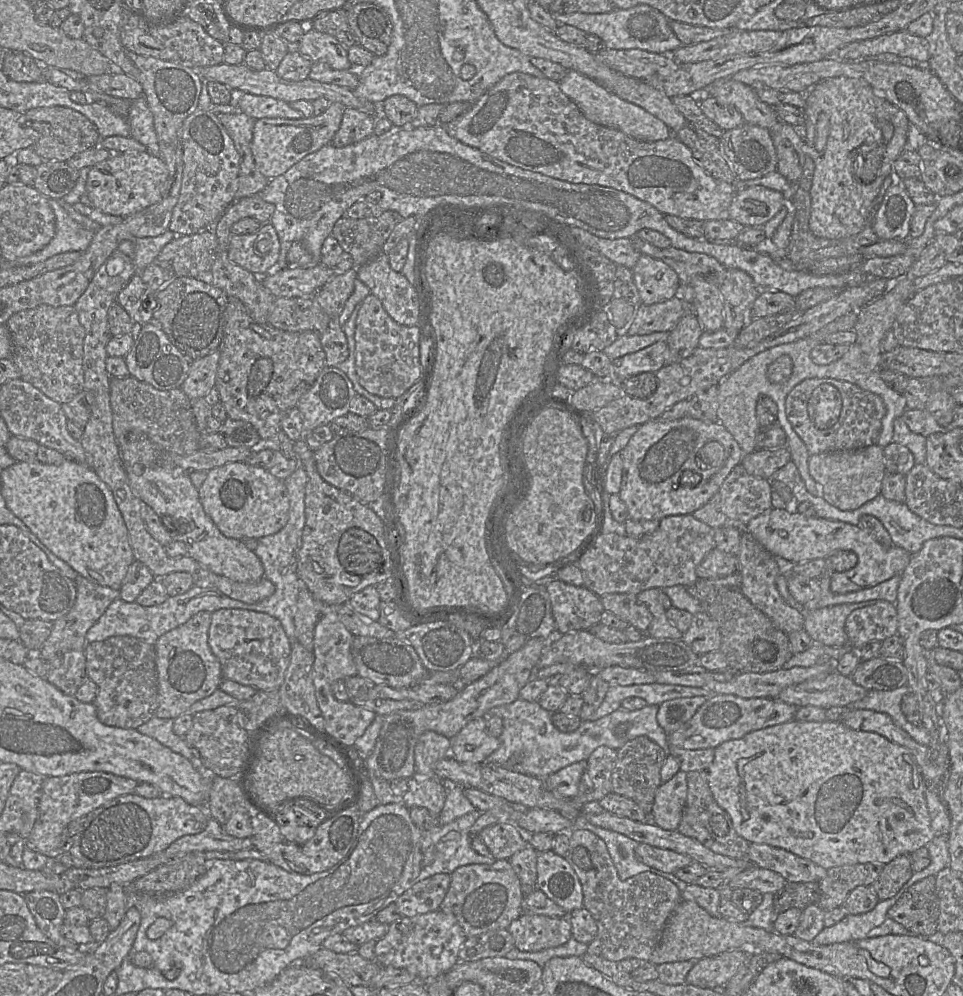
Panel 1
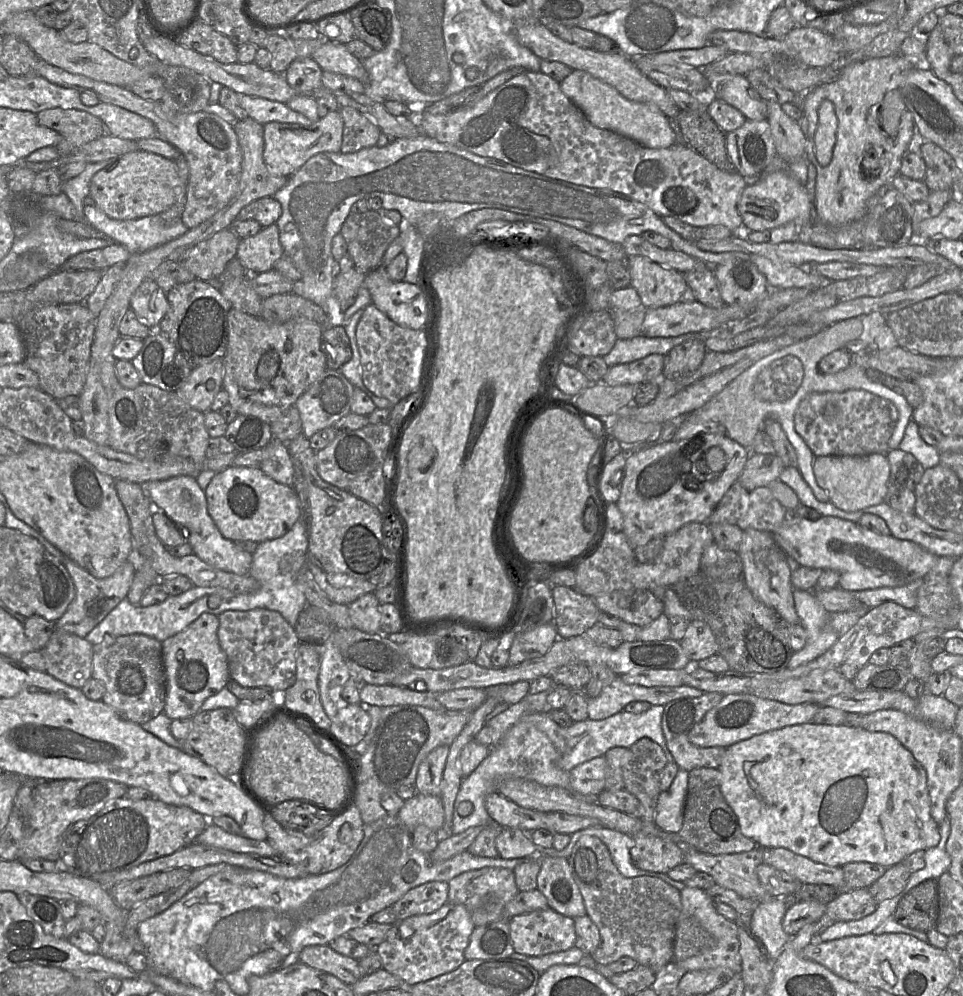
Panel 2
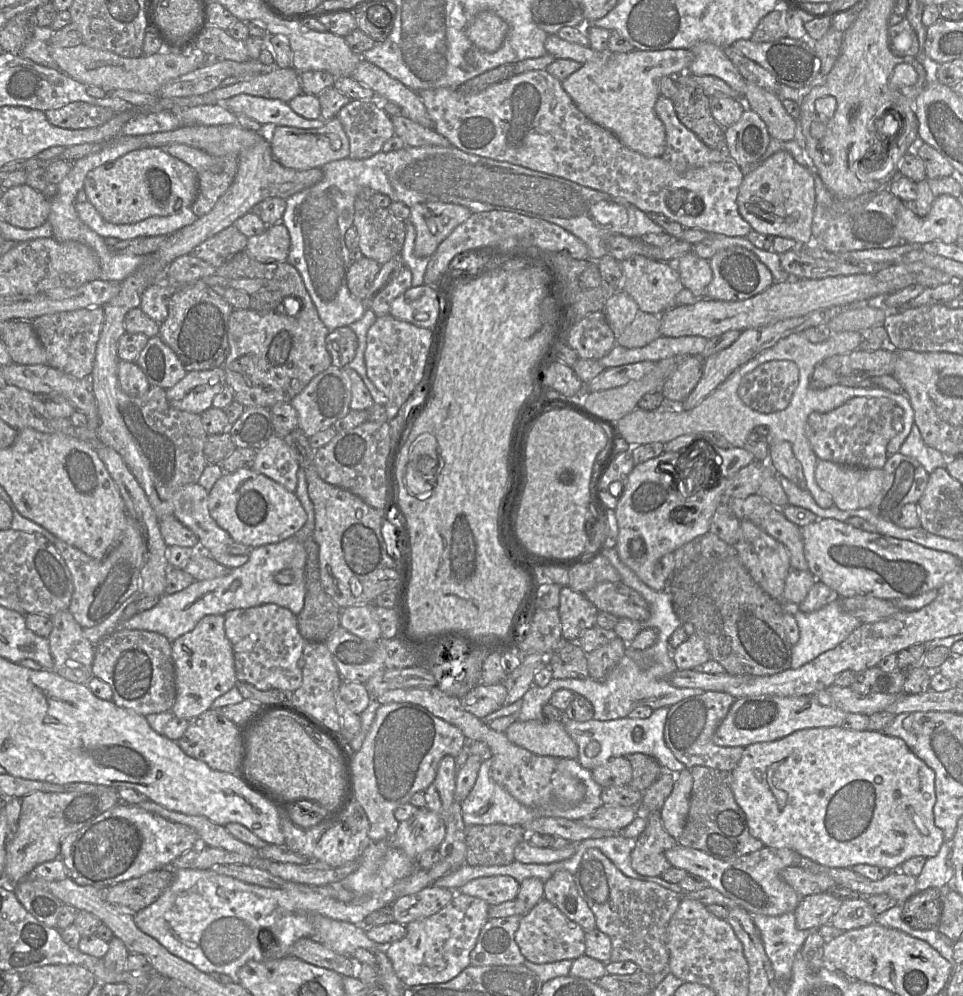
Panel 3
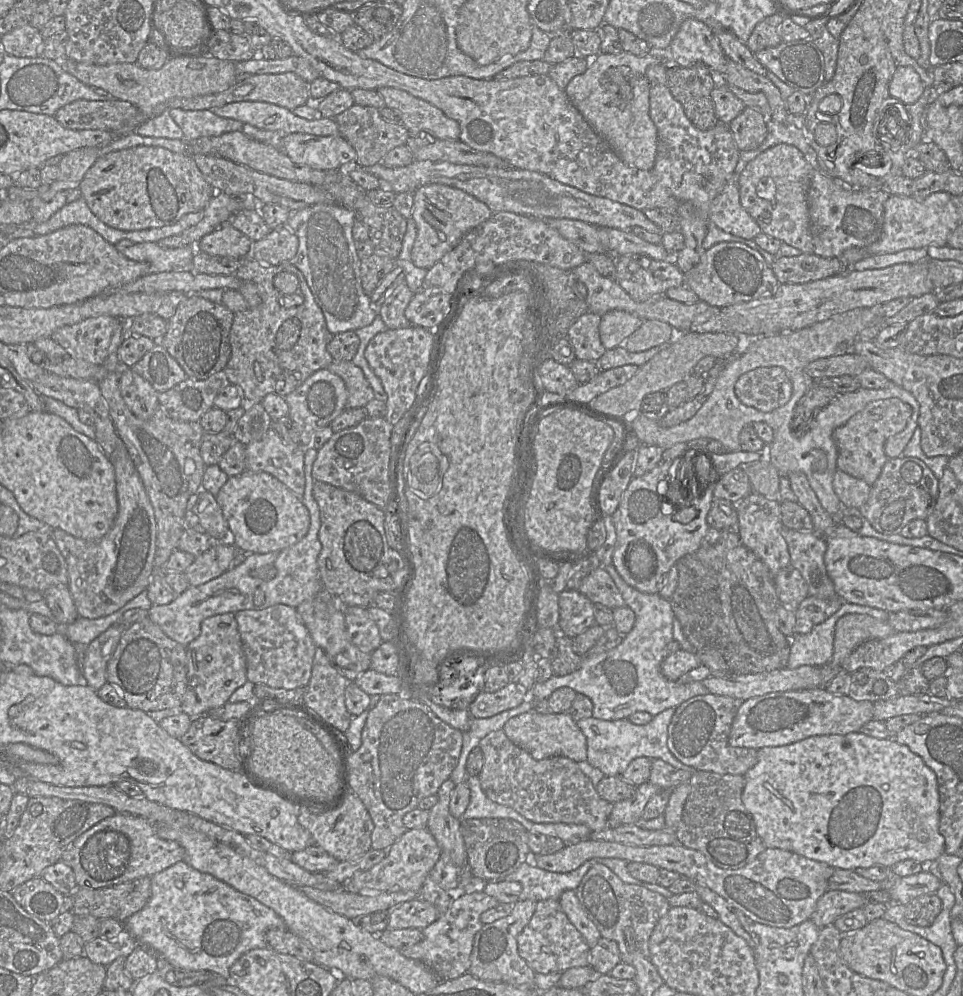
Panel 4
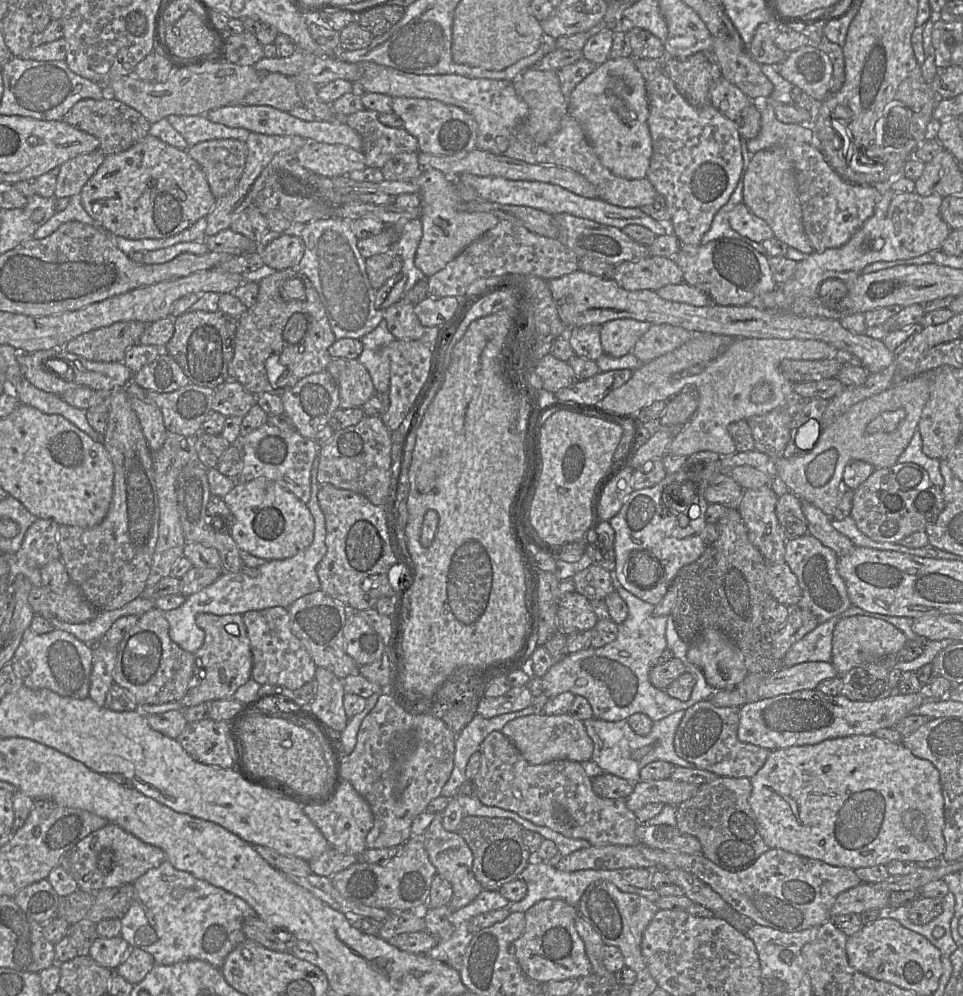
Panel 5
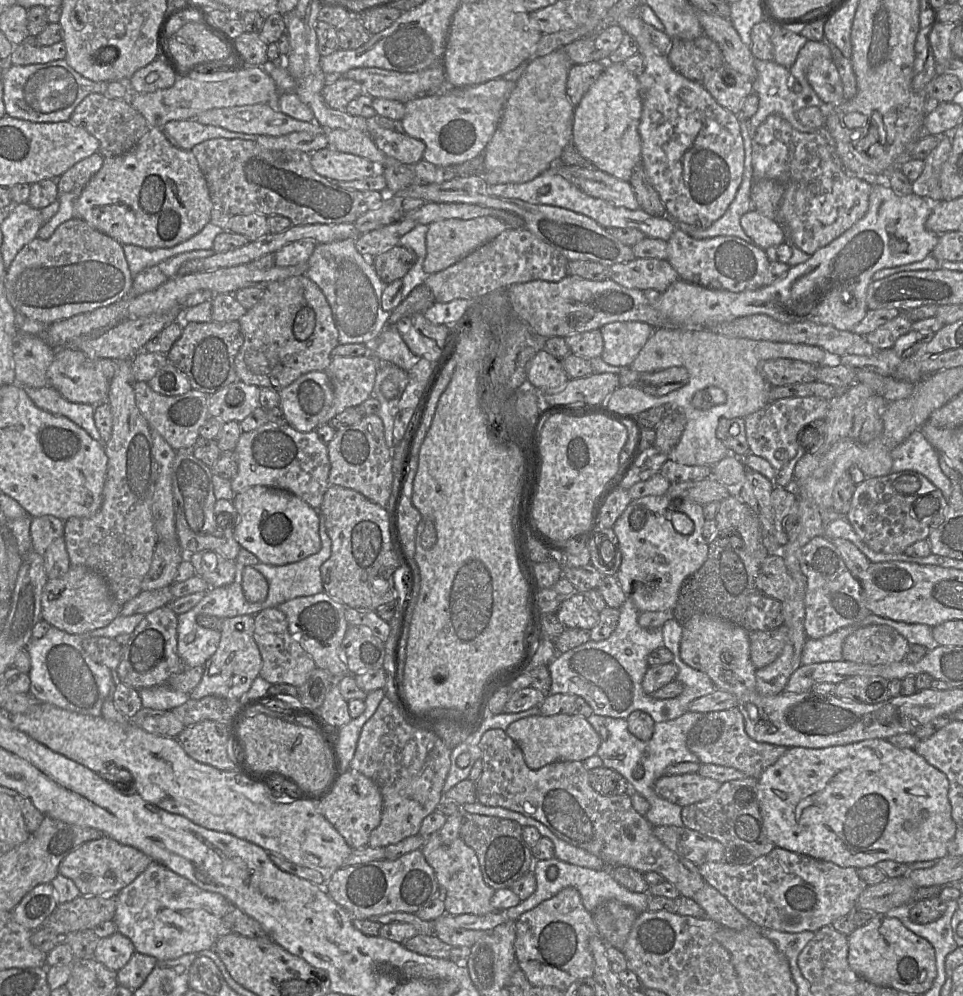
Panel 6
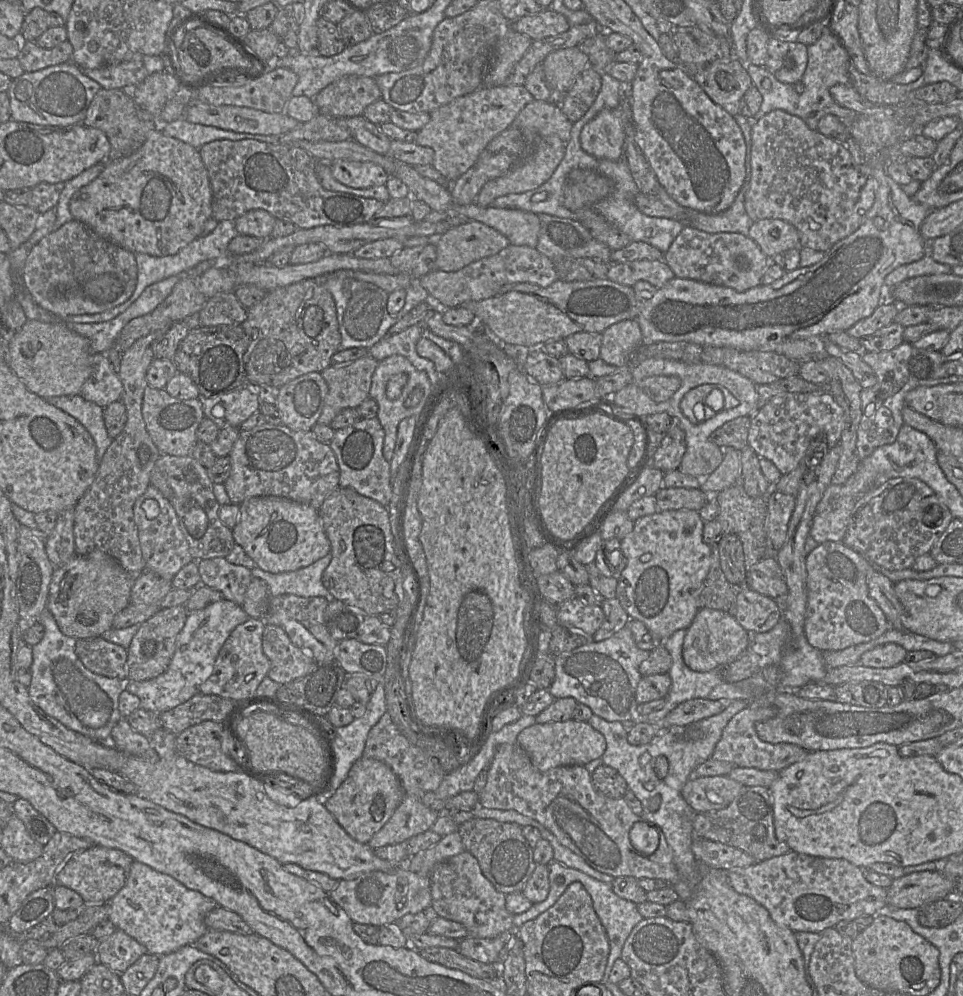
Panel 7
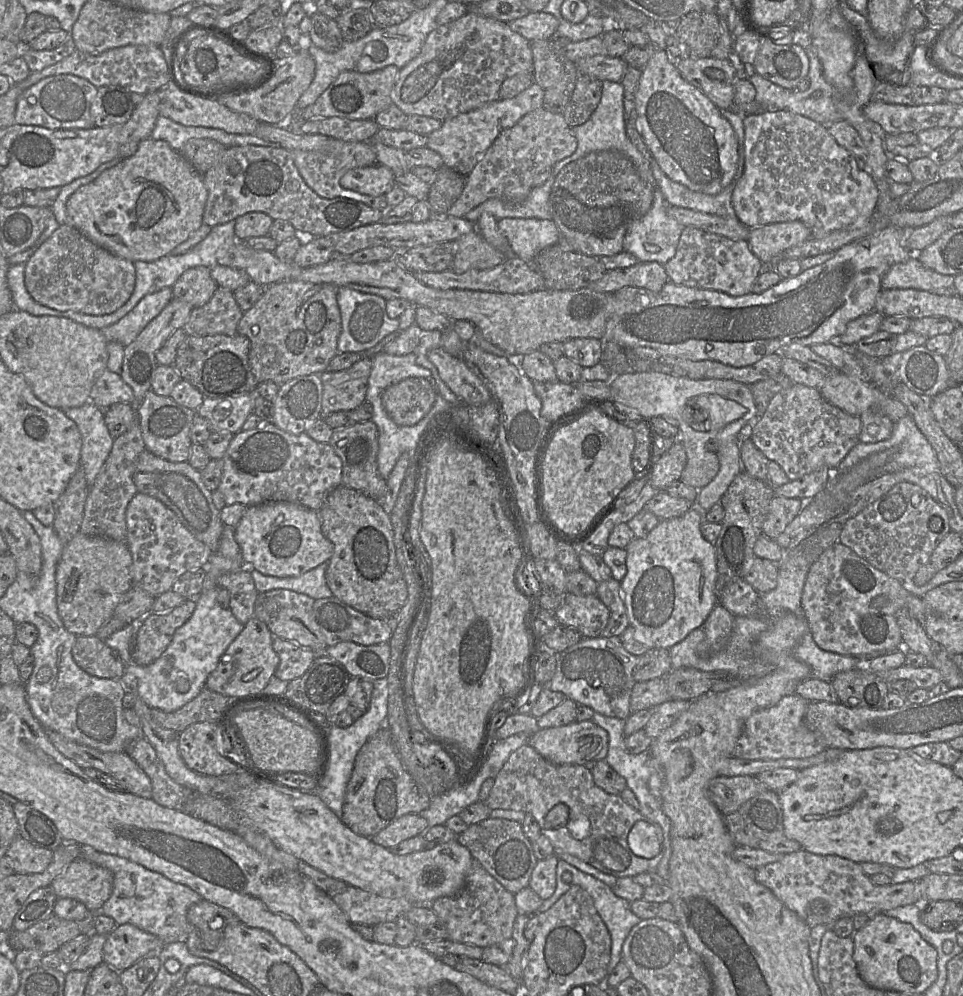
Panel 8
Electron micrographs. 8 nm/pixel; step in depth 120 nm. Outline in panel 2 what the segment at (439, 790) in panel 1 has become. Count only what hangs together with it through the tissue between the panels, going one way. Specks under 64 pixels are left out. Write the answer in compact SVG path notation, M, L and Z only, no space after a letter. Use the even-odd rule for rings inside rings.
M417 793L404 802L397 818L410 832L419 825L440 832L444 825L442 799L440 796Z

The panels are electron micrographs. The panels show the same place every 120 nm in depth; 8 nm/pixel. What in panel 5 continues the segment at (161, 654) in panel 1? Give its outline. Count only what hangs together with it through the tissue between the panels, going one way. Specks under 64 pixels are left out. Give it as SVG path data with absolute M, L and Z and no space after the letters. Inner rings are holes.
M199 613L196 624L204 630L203 645L194 653L194 675L199 685L188 690L185 697L180 700L183 708L196 706L212 700L231 699L237 689L244 685L252 673L252 652L247 629L241 614L227 614L223 616L211 613ZM235 623L239 628L239 635L226 631L225 626Z

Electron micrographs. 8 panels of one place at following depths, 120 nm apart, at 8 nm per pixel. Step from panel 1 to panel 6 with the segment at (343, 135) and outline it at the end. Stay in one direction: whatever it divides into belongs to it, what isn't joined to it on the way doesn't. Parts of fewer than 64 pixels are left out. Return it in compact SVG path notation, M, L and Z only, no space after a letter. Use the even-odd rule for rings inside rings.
M376 117L367 119L367 133L388 159L414 166L423 159L425 144L406 133L398 133L381 127Z

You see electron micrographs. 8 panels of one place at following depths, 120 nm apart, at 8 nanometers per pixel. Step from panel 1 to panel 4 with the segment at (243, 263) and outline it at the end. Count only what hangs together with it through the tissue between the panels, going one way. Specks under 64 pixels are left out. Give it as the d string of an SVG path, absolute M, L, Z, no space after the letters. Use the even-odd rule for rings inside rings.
M288 226L271 230L263 239L253 242L251 257L266 266L291 262L297 254L299 239Z

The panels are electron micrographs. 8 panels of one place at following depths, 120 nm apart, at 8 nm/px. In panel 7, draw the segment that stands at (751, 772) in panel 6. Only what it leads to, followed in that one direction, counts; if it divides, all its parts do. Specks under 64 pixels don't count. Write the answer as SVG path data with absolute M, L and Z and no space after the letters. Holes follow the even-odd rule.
M748 706L739 711L725 726L711 757L715 760L732 763L736 767L766 771L781 771L801 760L808 753L805 749L791 743L771 744L761 740L757 735L756 723L773 718L776 713L777 710L773 706Z

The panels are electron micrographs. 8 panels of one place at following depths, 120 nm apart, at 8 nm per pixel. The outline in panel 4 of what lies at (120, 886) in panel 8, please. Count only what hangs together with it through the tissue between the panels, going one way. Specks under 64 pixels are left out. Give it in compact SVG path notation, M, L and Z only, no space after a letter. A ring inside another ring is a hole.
M185 861L153 875L151 897L148 903L124 923L127 931L138 943L174 968L211 971L229 979L229 969L244 953L252 949L267 948L265 934L270 929L286 929L283 919L271 908L244 894L214 876L202 873Z

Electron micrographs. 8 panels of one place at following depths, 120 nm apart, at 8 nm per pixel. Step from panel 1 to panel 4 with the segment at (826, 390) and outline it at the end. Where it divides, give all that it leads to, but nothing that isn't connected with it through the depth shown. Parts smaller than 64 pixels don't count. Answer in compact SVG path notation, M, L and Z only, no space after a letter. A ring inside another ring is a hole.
M898 398L868 403L863 410L833 431L832 437L838 451L837 468L871 486L888 459L884 453L885 441L905 428L911 413L911 407Z

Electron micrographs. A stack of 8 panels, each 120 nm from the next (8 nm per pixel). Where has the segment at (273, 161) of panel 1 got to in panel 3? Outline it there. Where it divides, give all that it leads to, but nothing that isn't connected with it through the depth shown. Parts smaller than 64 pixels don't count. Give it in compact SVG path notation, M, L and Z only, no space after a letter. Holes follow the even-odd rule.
M335 116L316 129L276 126L272 130L262 127L260 132L269 141L273 157L284 167L300 171L322 168L325 164L349 157L349 140L341 122Z

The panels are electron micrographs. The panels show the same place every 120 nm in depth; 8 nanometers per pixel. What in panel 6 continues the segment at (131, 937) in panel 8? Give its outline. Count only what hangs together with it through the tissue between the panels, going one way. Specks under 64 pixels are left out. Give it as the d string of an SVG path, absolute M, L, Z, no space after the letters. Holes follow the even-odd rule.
M117 931L111 936L99 938L93 957L108 969L118 971L135 951L132 941Z

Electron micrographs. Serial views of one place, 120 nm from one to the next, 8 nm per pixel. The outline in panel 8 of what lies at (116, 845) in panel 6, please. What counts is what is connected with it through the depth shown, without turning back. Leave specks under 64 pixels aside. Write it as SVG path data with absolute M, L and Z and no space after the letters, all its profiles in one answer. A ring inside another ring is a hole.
M83 856L75 859L51 884L57 898L71 898L83 903L92 913L99 913L113 890L113 873Z

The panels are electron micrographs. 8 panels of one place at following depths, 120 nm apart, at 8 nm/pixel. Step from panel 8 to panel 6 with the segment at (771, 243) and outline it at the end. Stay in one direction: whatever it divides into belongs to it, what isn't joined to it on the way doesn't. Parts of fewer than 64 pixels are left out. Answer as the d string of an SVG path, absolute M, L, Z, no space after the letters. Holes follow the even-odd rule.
M754 209L746 212L740 218L740 225L744 232L753 239L754 244L764 251L786 241L786 234L782 226Z

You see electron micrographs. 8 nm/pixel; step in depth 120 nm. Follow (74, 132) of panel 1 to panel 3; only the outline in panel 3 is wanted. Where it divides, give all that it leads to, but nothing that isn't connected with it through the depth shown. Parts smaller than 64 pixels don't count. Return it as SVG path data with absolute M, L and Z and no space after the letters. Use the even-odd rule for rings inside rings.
M85 102L69 103L64 107L47 110L44 113L52 125L73 130L101 126L115 115L109 108Z

